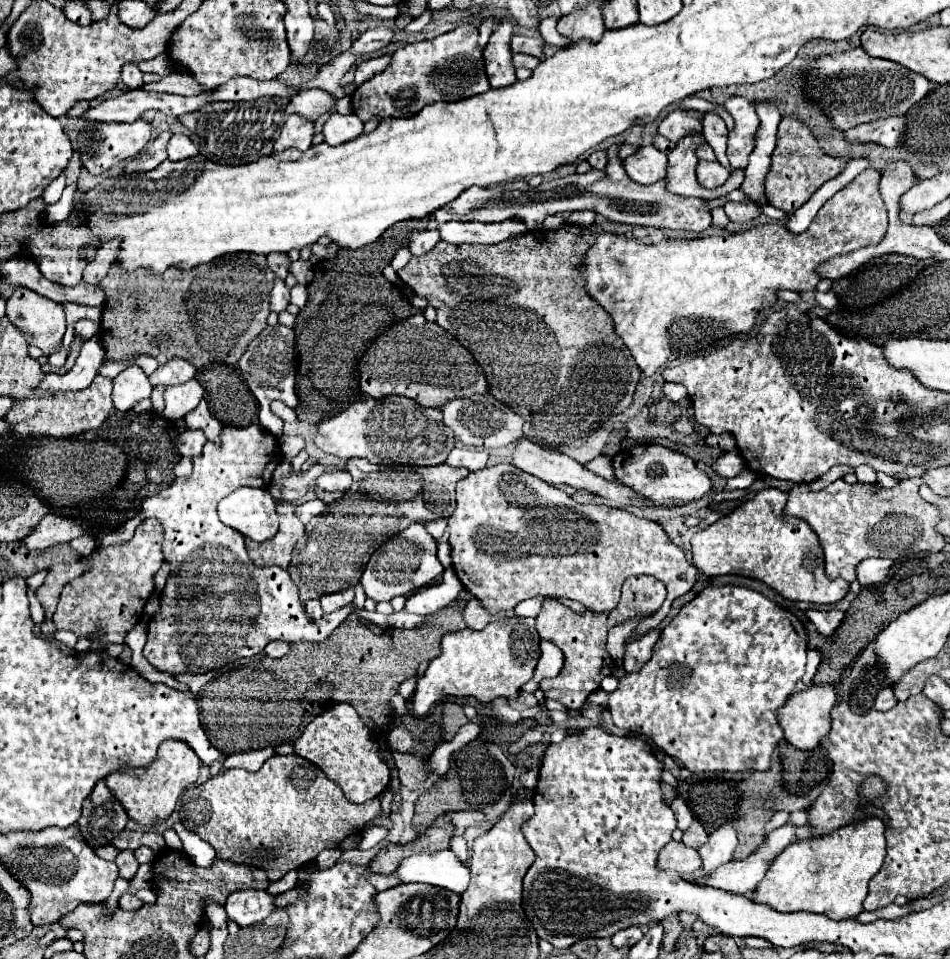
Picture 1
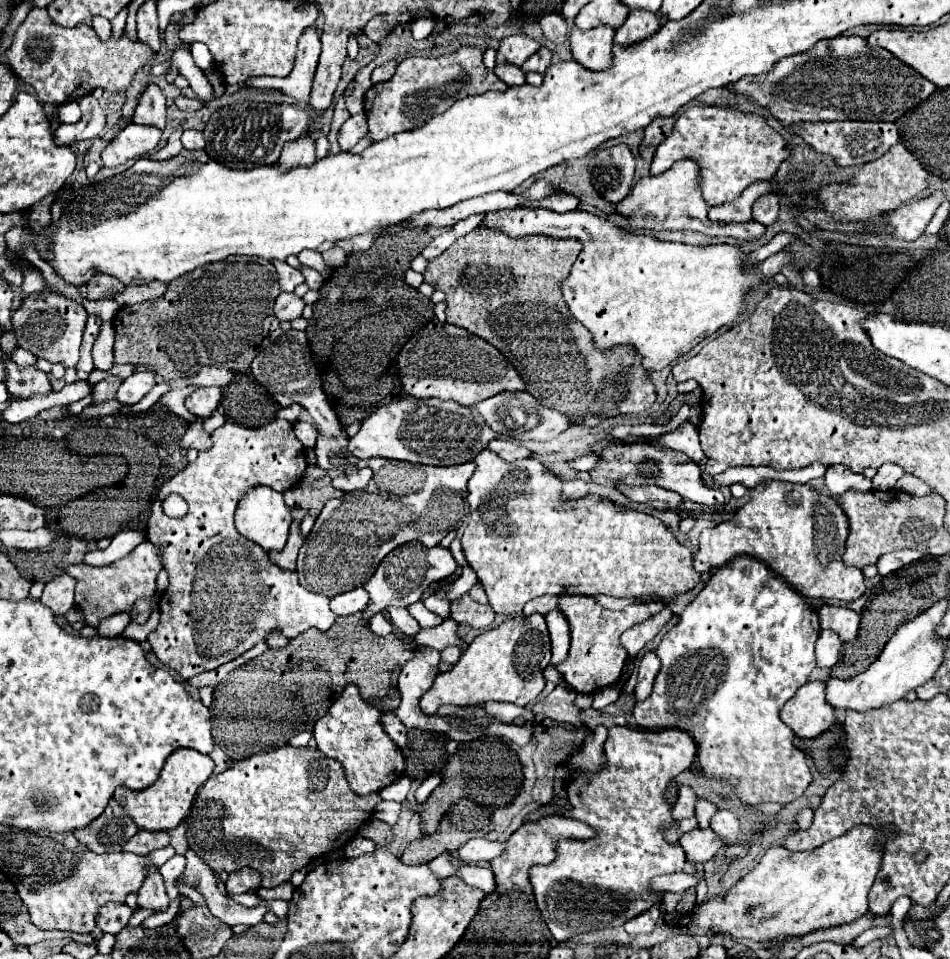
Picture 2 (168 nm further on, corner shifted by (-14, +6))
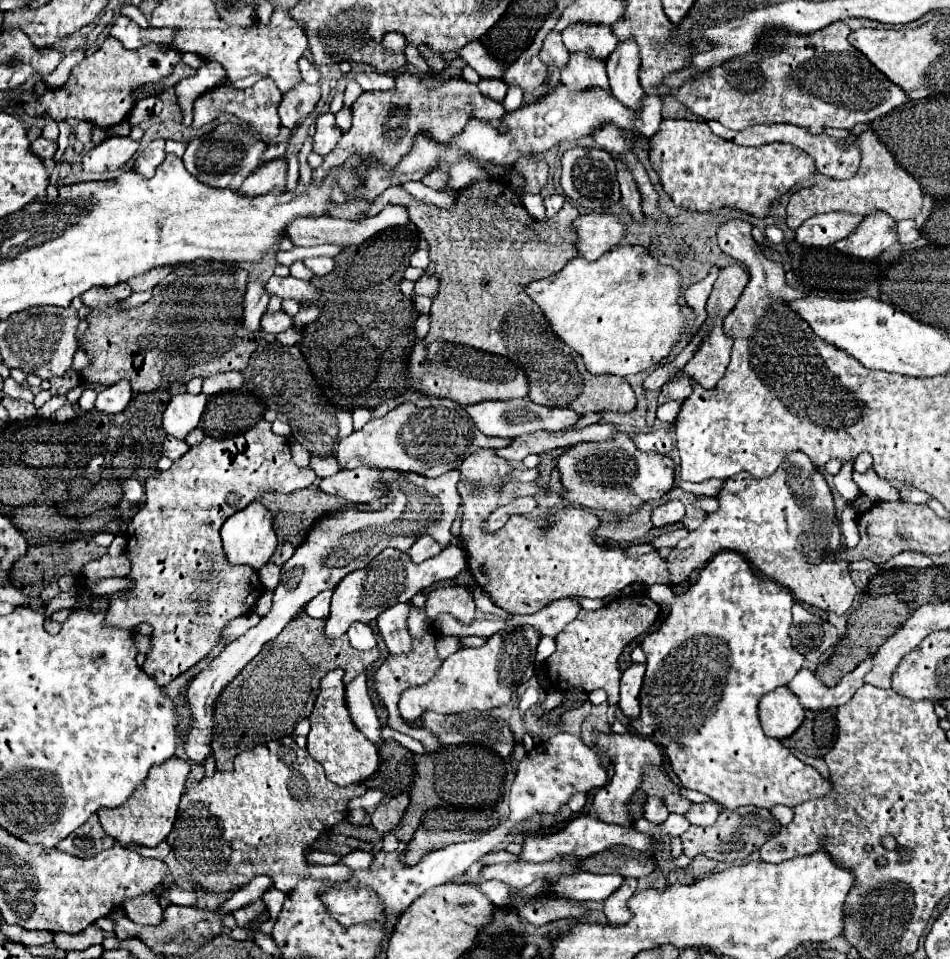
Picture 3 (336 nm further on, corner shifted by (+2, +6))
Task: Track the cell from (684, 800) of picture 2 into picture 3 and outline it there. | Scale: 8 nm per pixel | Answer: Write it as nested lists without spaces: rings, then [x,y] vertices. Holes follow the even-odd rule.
[[[648,797],[646,805],[644,805],[644,817],[648,821],[662,823],[662,821],[666,821],[668,815],[670,813],[668,813],[668,809],[666,809],[666,805],[664,805],[664,801],[660,797]]]

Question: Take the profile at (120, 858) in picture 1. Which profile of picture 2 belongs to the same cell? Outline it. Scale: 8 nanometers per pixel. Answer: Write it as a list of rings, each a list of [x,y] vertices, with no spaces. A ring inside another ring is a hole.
[[[152,869],[148,873],[148,879],[144,881],[144,885],[138,891],[138,905],[140,905],[140,909],[150,909],[150,911],[166,911],[168,909],[170,899],[164,891],[160,871]]]

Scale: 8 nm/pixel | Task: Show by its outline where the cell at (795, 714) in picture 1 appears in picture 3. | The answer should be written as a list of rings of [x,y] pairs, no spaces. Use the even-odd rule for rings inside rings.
[[[786,685],[766,693],[758,705],[758,717],[764,733],[776,739],[790,737],[804,721],[804,713],[806,711],[798,697]]]

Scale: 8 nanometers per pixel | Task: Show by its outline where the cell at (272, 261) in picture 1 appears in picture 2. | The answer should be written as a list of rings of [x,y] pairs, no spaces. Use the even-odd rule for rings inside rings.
[[[272,261],[278,273],[278,283],[282,291],[294,291],[300,283],[304,283],[304,275],[296,269],[292,269],[288,263],[284,261]]]

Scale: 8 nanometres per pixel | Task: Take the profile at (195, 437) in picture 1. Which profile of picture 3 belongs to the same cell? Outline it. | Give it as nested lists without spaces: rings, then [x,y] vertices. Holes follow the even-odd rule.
[[[168,435],[168,437],[164,439],[164,443],[162,443],[162,455],[170,457],[172,461],[178,459],[178,457],[182,457],[188,449],[190,449],[190,445],[188,445],[186,441],[176,439],[176,437],[172,437],[172,435]]]

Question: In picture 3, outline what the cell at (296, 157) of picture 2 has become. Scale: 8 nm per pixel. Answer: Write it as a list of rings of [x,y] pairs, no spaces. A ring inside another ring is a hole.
[[[282,157],[262,163],[254,169],[254,173],[250,177],[246,177],[246,181],[240,185],[238,191],[244,195],[260,195],[260,193],[268,193],[274,187],[284,189],[286,171],[288,171],[288,163]]]

